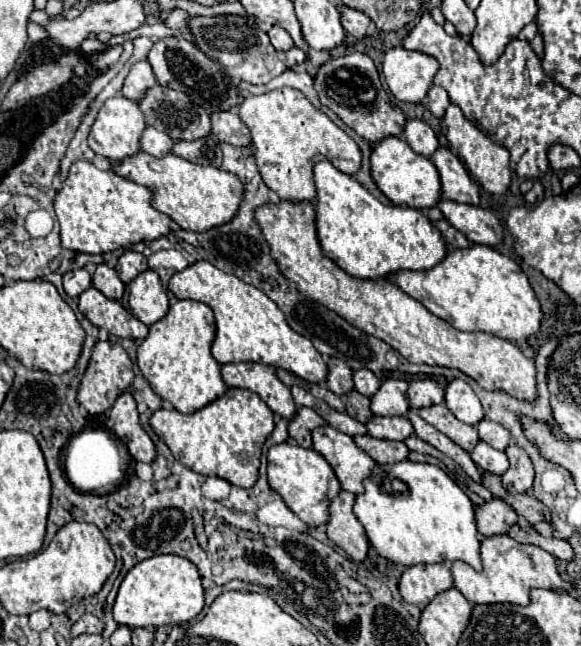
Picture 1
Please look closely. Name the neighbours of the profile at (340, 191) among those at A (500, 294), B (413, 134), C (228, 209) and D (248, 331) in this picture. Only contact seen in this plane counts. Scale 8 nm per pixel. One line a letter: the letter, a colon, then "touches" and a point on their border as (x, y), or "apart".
A: touches (418, 269)
B: apart
C: apart
D: apart

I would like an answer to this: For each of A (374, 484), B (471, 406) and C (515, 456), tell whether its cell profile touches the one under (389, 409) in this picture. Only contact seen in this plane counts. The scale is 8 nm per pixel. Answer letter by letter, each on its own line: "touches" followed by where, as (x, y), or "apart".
A: apart
B: apart
C: apart

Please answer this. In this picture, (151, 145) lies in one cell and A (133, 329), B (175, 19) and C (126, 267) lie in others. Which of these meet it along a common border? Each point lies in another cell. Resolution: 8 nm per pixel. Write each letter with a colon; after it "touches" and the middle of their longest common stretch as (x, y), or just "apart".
A: apart
B: apart
C: apart

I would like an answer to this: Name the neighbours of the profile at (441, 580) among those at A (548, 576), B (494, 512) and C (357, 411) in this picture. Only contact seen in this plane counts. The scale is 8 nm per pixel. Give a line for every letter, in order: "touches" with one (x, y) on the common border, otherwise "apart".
A: touches (451, 576)
B: apart
C: apart

